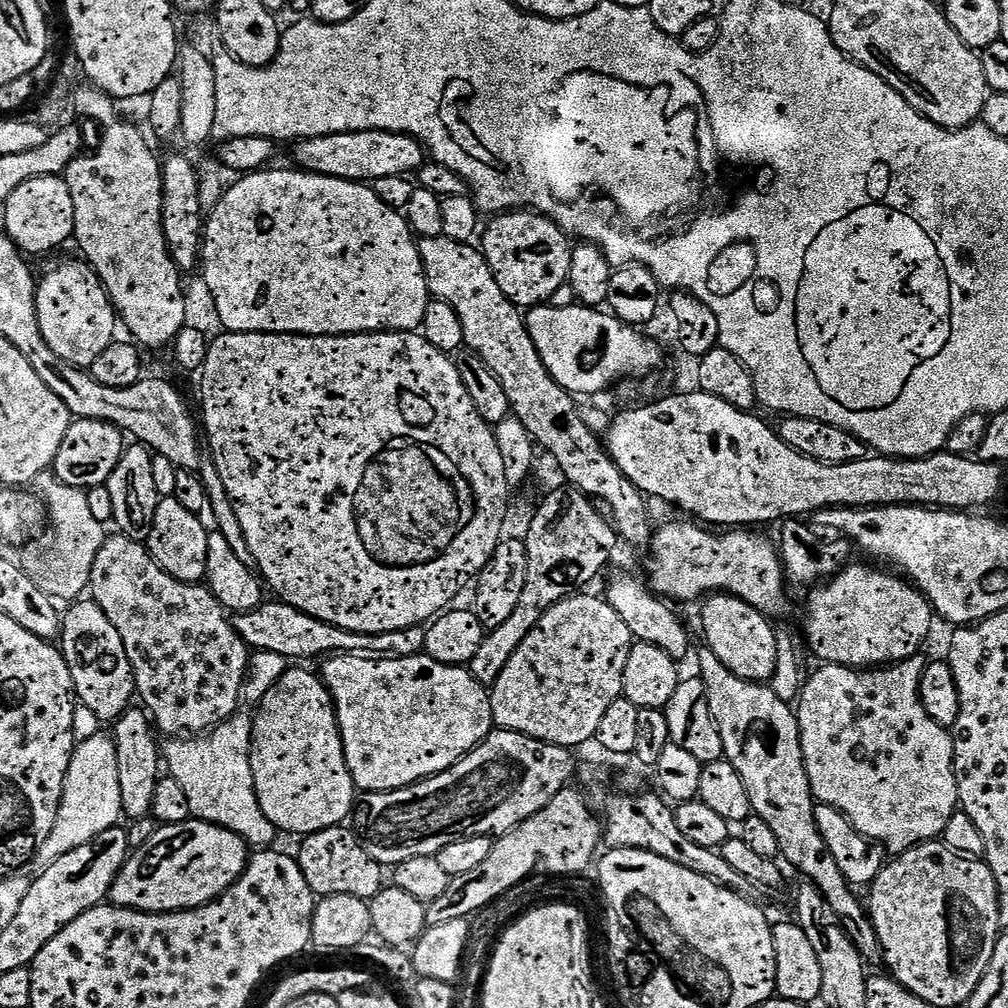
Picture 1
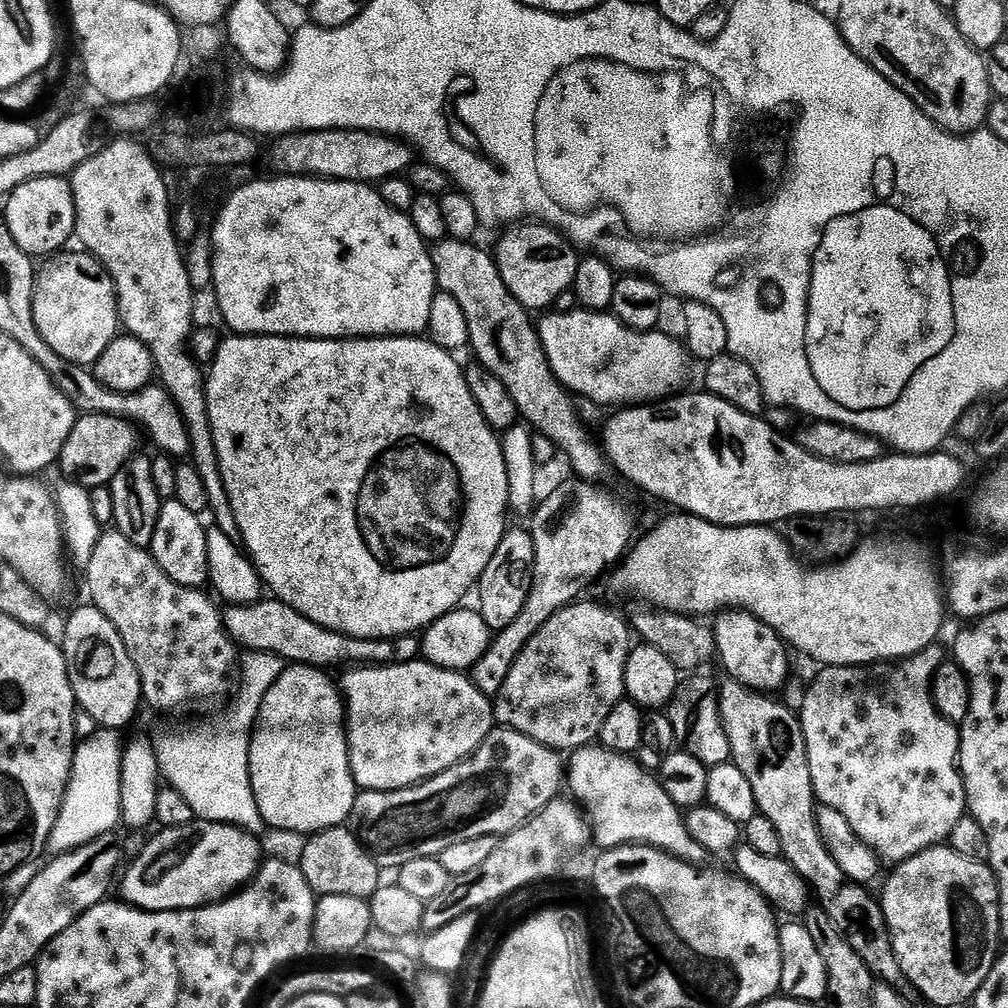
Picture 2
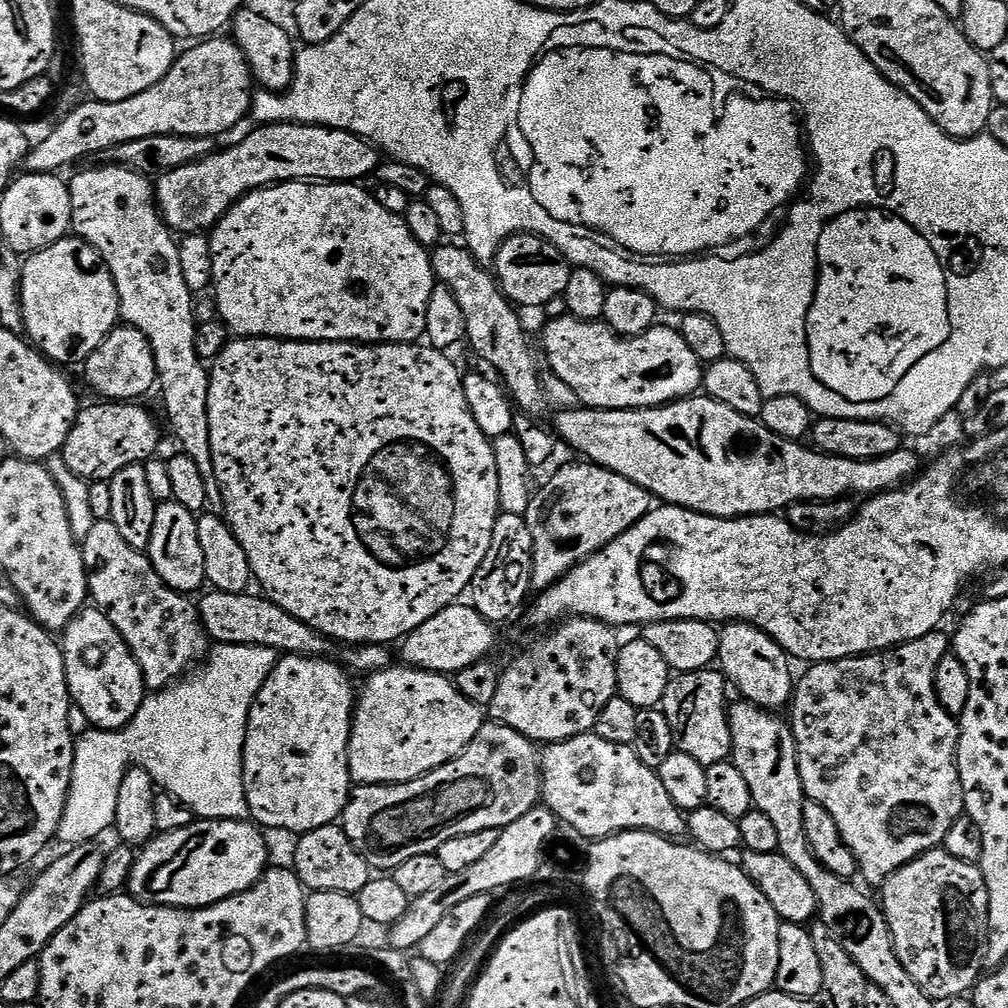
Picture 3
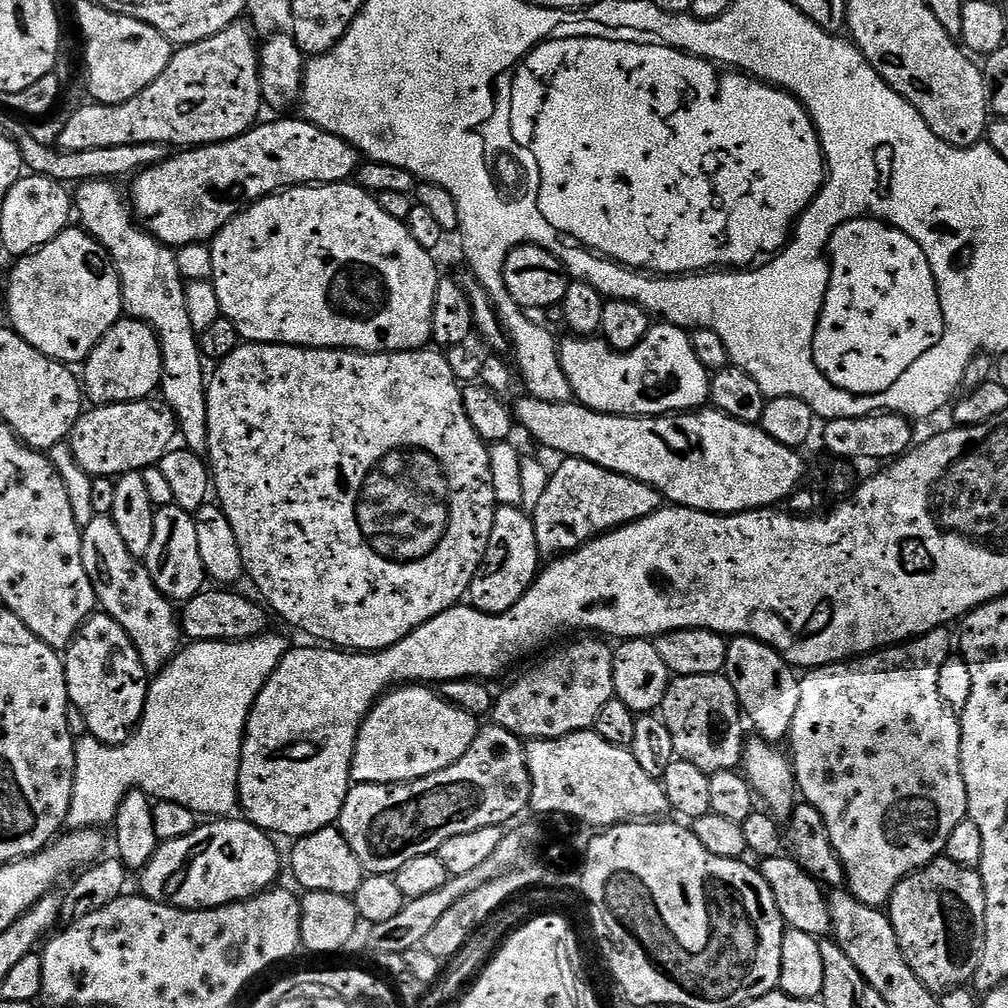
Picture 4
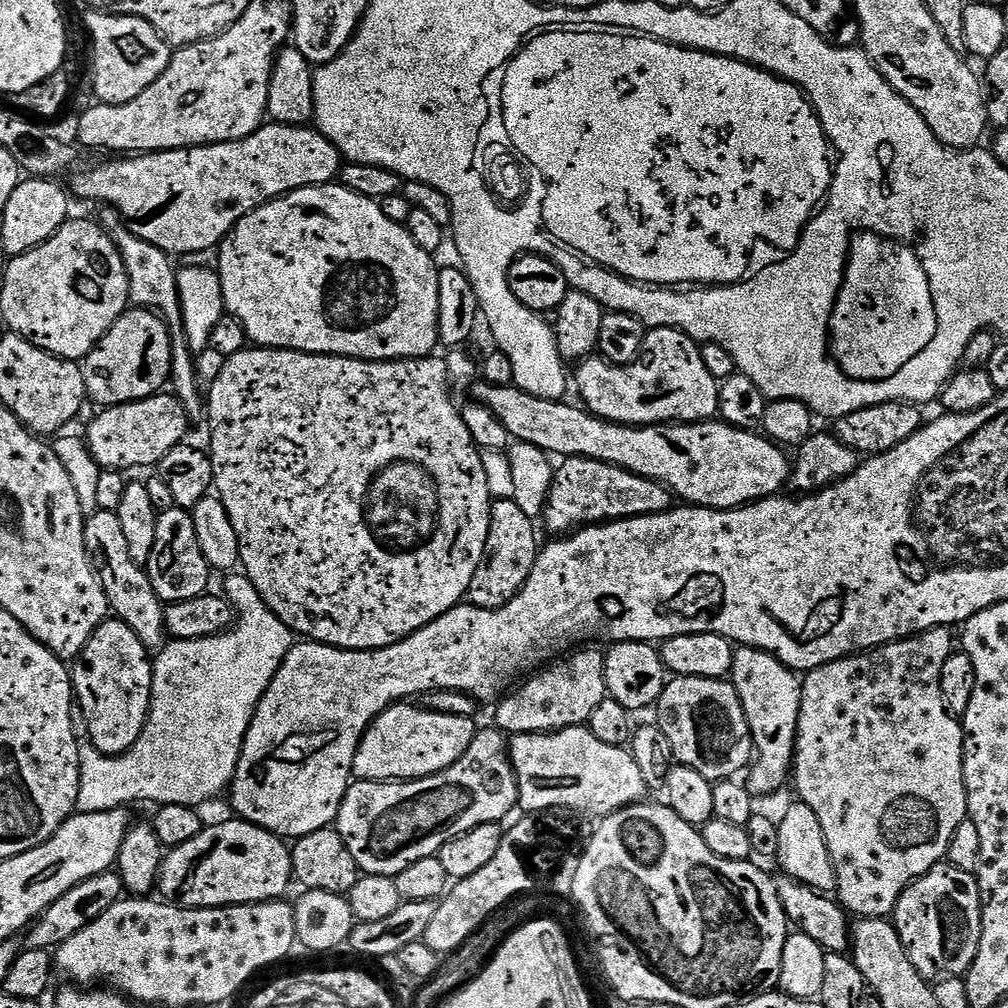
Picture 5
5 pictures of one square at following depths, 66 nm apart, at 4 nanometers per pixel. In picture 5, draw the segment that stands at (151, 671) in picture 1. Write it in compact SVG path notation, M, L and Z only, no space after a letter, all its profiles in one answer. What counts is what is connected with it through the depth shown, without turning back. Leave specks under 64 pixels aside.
M98 510L93 516L85 519L84 545L92 559L92 567L96 569L96 577L100 580L102 590L106 590L108 607L114 613L115 619L126 622L126 626L130 626L130 630L138 634L145 648L149 650L163 648L166 643L165 605L154 590L145 565L130 558L126 537L122 534L122 522L118 522L115 512Z

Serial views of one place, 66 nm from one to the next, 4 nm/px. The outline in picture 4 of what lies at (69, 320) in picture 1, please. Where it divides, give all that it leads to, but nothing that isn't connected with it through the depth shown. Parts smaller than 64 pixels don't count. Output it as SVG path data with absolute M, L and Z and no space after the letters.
M68 227L58 238L13 264L8 282L10 327L34 350L61 364L76 366L87 360L94 346L125 315L116 264L83 227Z

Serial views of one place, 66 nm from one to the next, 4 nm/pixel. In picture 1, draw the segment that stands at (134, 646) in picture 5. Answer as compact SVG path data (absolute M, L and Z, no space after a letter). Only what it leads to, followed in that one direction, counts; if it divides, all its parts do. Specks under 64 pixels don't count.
M81 598L71 605L69 612L65 611L60 625L58 647L64 653L64 661L70 670L72 691L75 699L83 707L94 710L101 722L115 722L124 712L133 707L136 696L136 679L130 666L130 658L126 658L126 646L122 646L122 638L118 638L118 630L114 630L114 622L102 614L102 610L91 598Z

